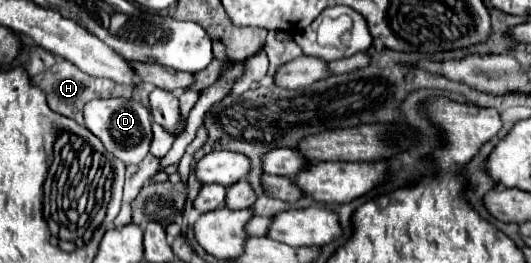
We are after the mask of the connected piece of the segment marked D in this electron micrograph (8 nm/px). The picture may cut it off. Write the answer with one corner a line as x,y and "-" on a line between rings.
104,98
104,100
90,100
84,108
84,126
96,134
108,152
120,158
124,164
138,164
150,148
152,140
152,124
150,112
146,106
134,98

